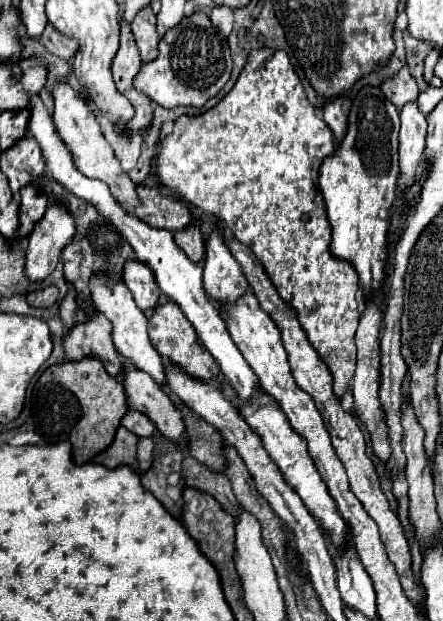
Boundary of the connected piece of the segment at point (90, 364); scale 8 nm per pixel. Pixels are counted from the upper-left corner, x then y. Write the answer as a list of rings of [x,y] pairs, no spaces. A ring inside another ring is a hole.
[[[98,359],[64,361],[46,369],[38,379],[38,385],[32,389],[30,411],[36,433],[46,443],[70,441],[74,447],[74,461],[78,465],[92,461],[94,455],[110,447],[114,431],[120,427],[120,419],[122,425],[138,437],[152,437],[156,431],[154,423],[144,413],[130,411],[122,381],[110,377]]]

